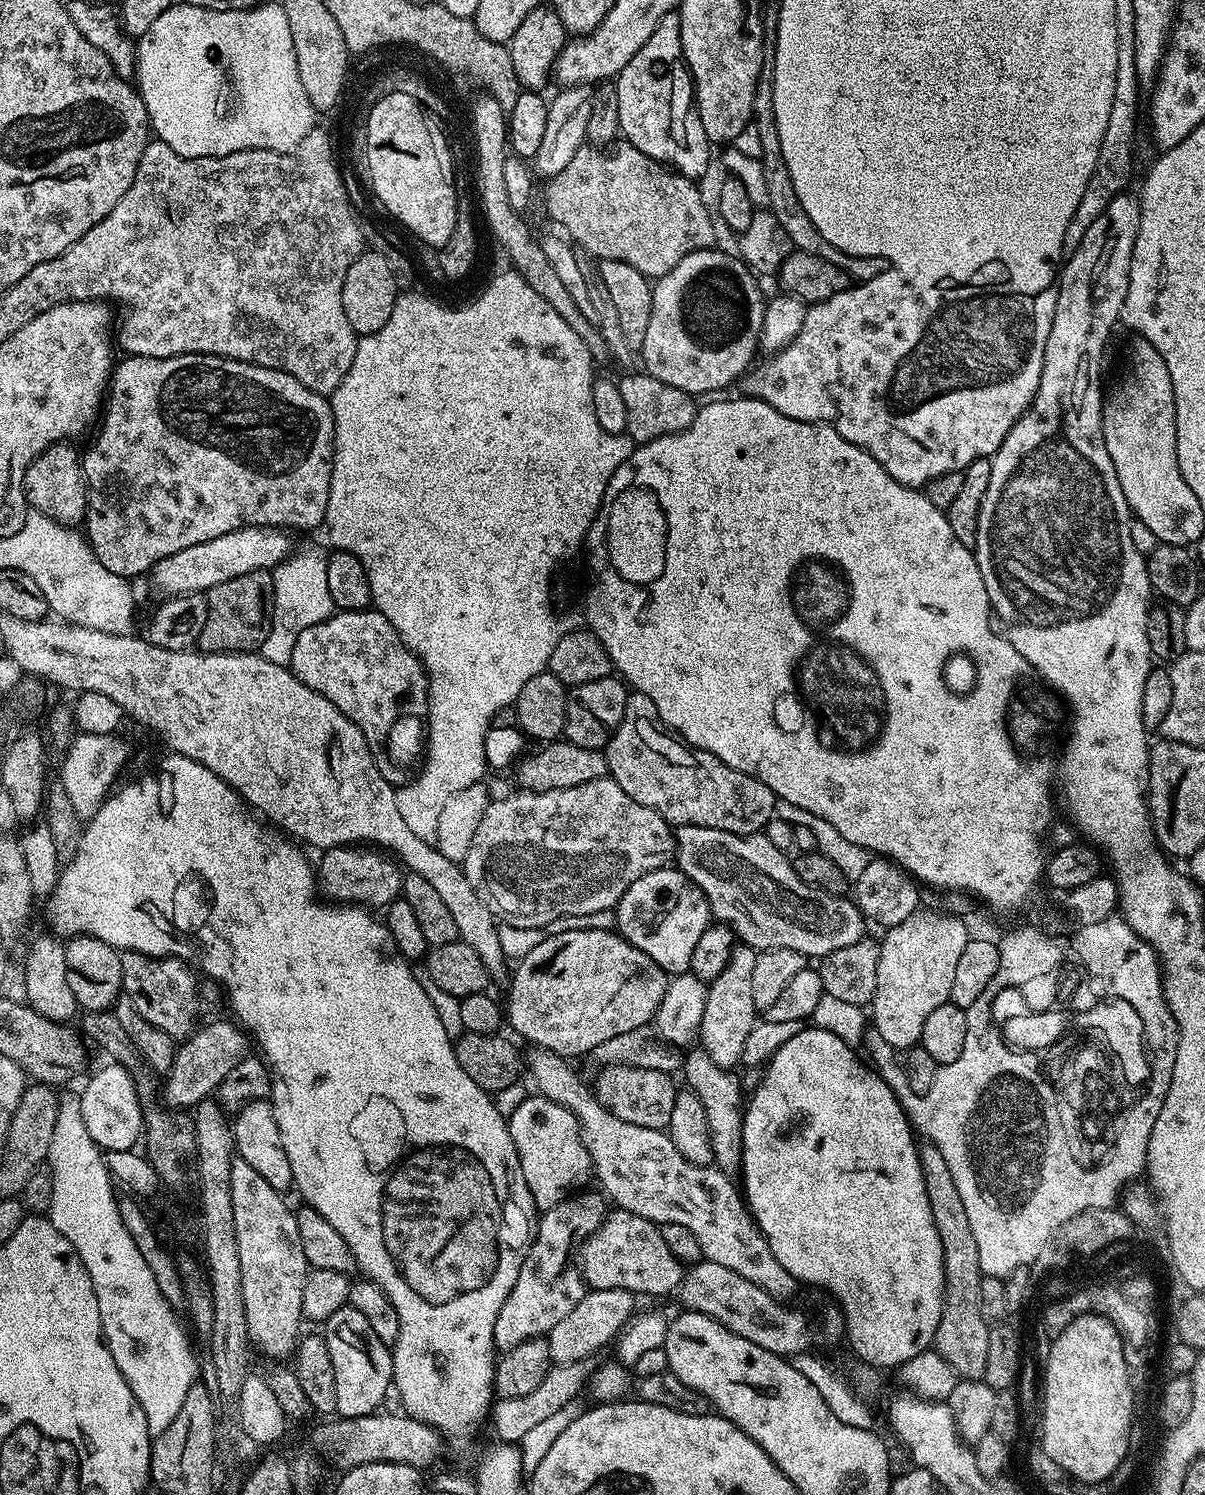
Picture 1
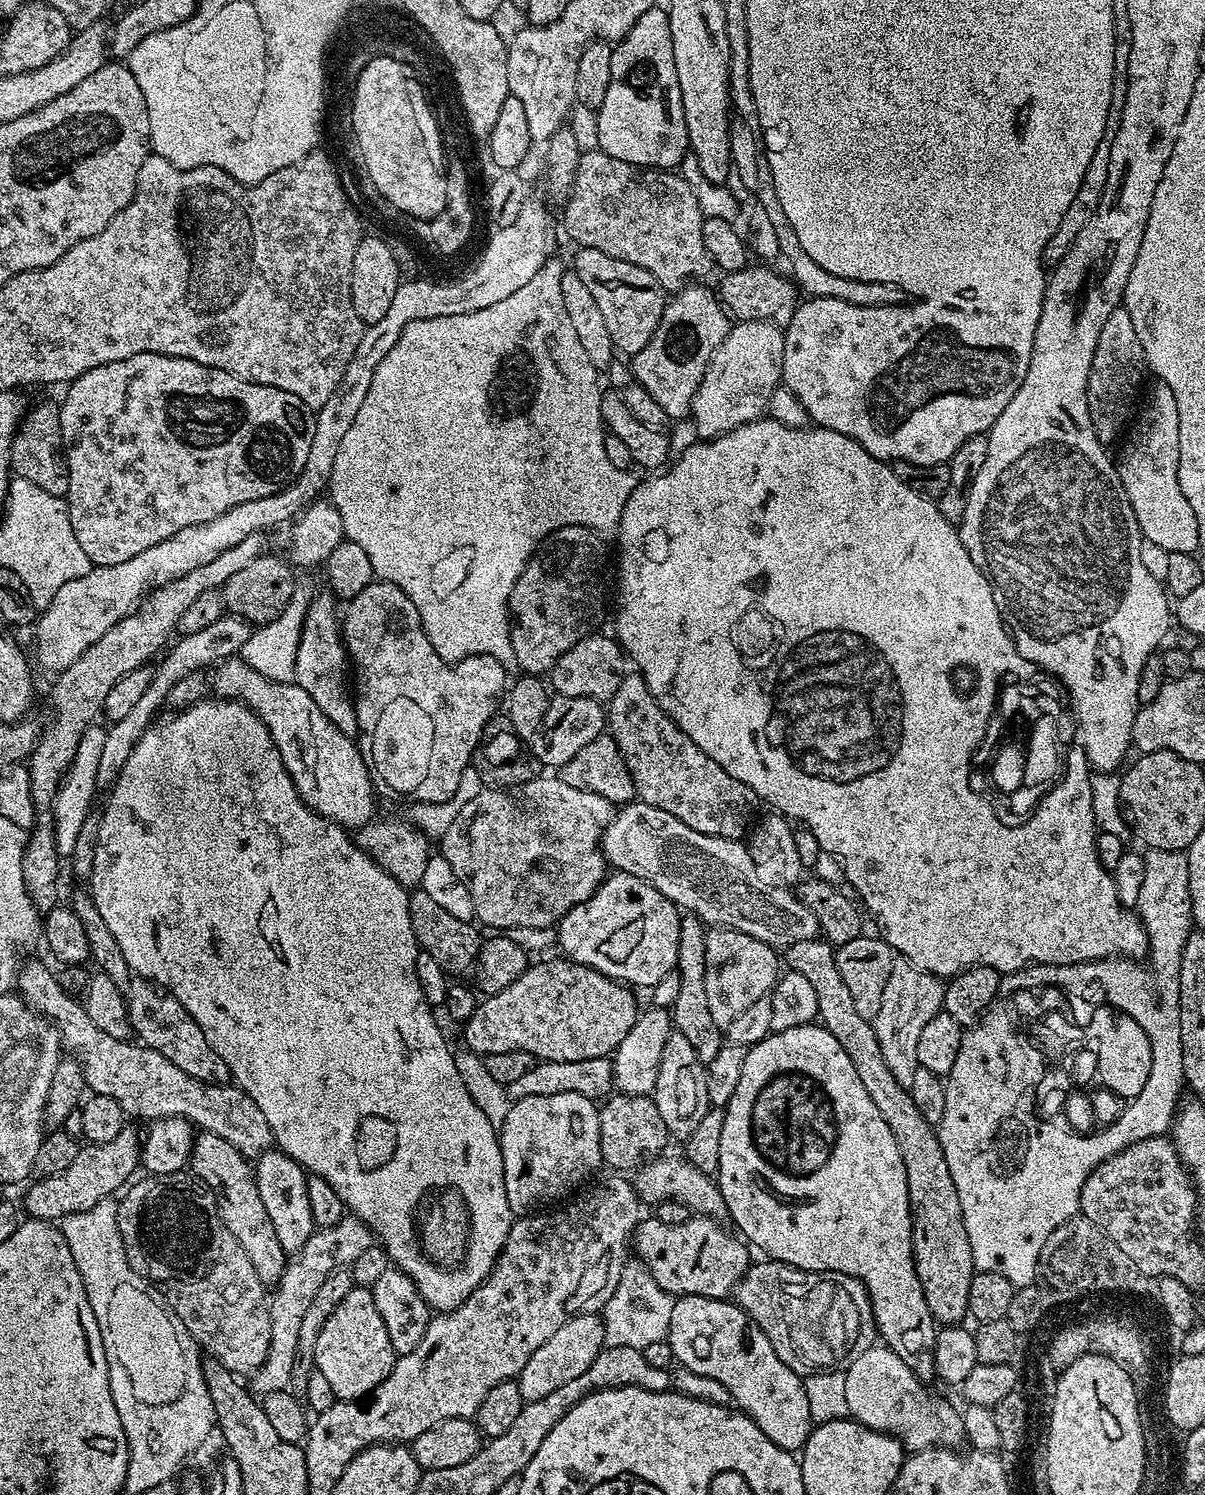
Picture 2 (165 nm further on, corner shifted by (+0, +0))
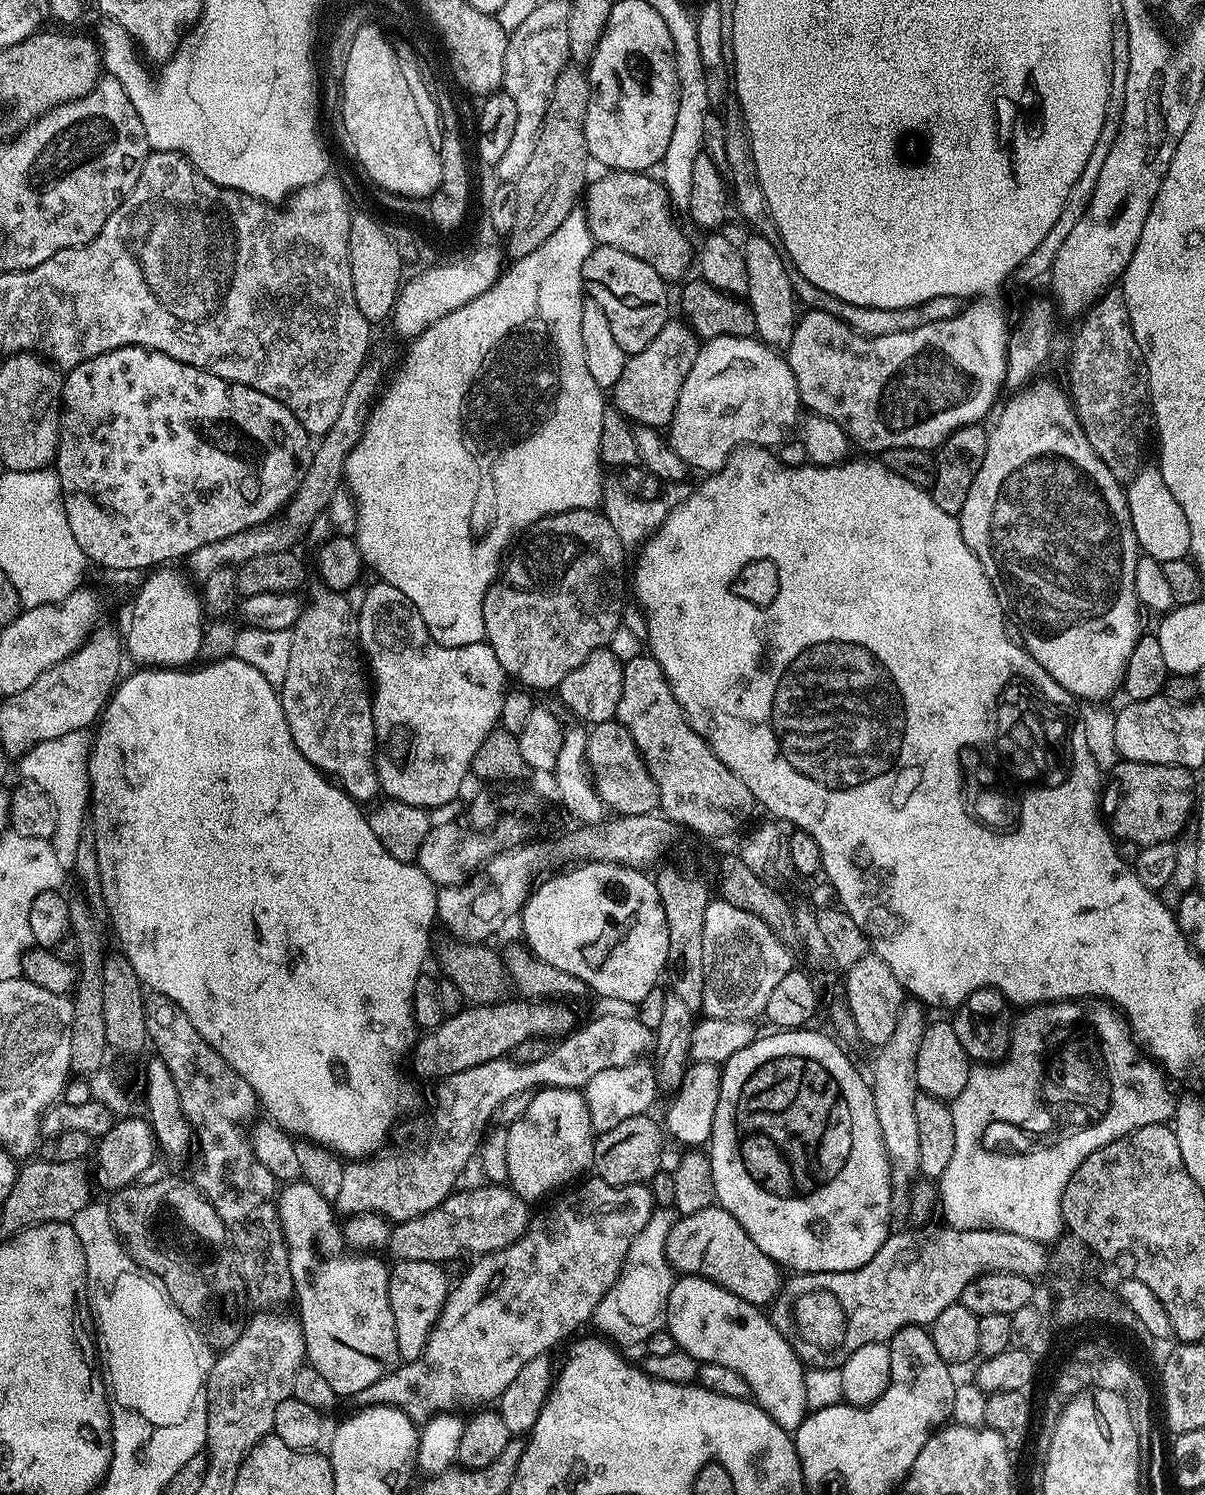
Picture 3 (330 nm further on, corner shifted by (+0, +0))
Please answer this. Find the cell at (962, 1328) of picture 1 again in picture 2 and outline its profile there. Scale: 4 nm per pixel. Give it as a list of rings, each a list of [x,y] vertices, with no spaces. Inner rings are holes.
[[[823,938],[807,940],[783,949],[782,960],[787,971],[802,974],[802,978],[809,980],[818,998],[819,1023],[842,1042],[842,1050],[846,1050],[850,1062],[854,1062],[854,1070],[858,1070],[866,1094],[870,1094],[874,1106],[878,1106],[878,1114],[886,1118],[886,1126],[890,1126],[890,1134],[894,1134],[898,1142],[898,1154],[902,1154],[902,1166],[906,1166],[906,1186],[912,1207],[912,1256],[916,1259],[920,1289],[937,1325],[960,1324],[968,1316],[970,1282],[977,1270],[962,1218],[962,1202],[958,1202],[958,1190],[954,1190],[954,1178],[950,1178],[937,1129],[922,1118],[918,1106],[914,1106],[914,1098],[910,1098],[898,1078],[890,1074],[890,1066],[886,1066],[886,1058],[882,1058],[882,1046],[878,1046],[873,1021],[858,1015],[846,981],[838,974],[836,948]]]

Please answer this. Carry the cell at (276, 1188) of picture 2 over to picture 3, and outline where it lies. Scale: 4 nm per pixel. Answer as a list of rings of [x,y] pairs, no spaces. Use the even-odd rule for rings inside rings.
[[[303,1182],[283,1185],[278,1192],[278,1207],[284,1241],[288,1244],[294,1300],[295,1303],[300,1303],[298,1323],[304,1332],[307,1363],[330,1382],[337,1397],[354,1398],[359,1392],[366,1390],[366,1386],[374,1386],[378,1378],[393,1372],[401,1363],[398,1334],[394,1334],[394,1314],[390,1310],[389,1265],[383,1264],[376,1254],[347,1256],[344,1253],[344,1229],[334,1211],[333,1201],[322,1198],[322,1194],[314,1190],[314,1186]]]

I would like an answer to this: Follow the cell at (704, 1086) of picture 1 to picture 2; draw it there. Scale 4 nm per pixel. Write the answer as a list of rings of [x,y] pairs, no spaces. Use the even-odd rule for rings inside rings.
[[[691,914],[681,915],[680,933],[678,934],[678,962],[675,970],[680,976],[678,982],[678,998],[674,998],[670,1009],[670,1015],[675,1031],[682,1034],[682,1038],[690,1041],[690,1046],[694,1046],[694,1054],[698,1054],[700,1061],[705,1066],[714,1063],[718,1058],[718,1050],[724,1047],[726,1043],[725,1033],[718,1026],[718,1022],[714,1022],[714,1017],[710,1015],[710,1005],[706,998],[706,938],[708,932],[703,920]]]

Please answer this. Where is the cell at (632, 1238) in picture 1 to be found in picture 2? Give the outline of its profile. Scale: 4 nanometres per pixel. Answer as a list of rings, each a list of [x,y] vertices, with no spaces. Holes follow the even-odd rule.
[[[699,1214],[689,1215],[688,1220],[678,1226],[666,1226],[666,1222],[644,1218],[636,1225],[630,1244],[634,1249],[635,1259],[648,1269],[654,1282],[658,1282],[658,1286],[662,1286],[662,1290],[666,1290],[672,1297],[709,1296],[715,1300],[722,1300],[735,1293],[736,1284],[750,1266],[749,1245],[739,1235],[729,1232],[713,1217]]]

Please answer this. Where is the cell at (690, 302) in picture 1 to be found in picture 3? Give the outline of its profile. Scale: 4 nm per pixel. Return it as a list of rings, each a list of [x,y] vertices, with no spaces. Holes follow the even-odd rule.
[[[664,324],[646,350],[628,356],[622,378],[610,389],[611,403],[633,425],[660,430],[671,424],[682,382],[686,382],[686,374],[690,374],[690,366],[694,366],[697,347],[698,338],[686,324]]]

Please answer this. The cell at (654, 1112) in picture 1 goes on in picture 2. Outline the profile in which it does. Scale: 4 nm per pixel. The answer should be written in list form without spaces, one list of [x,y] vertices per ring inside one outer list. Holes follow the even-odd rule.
[[[612,1094],[599,1105],[599,1109],[600,1159],[612,1170],[635,1169],[645,1158],[655,1157],[667,1149],[664,1147],[670,1143],[670,1137],[666,1122],[662,1122],[662,1114],[658,1114],[658,1106],[651,1096]]]

